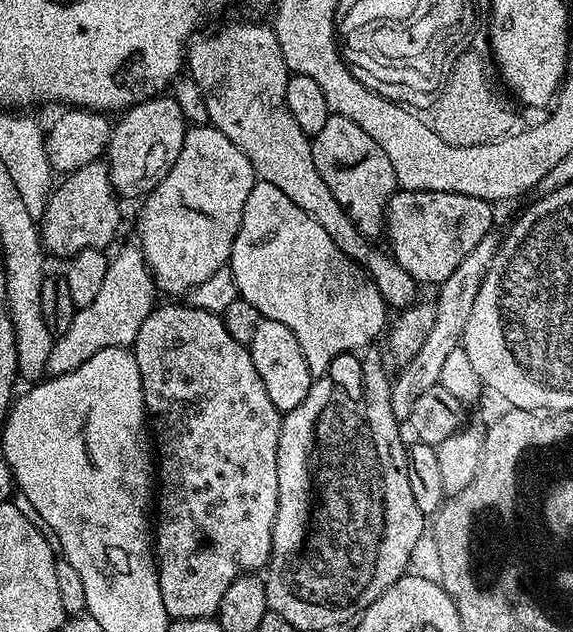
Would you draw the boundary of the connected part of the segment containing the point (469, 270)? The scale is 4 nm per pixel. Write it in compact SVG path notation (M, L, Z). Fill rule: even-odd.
M490 232L463 258L459 266L449 278L438 287L439 292L435 297L435 309L437 310L437 319L433 324L432 333L425 338L425 343L421 346L420 353L411 359L407 365L400 370L399 376L394 377L390 385L391 398L390 406L393 410L396 421L407 422L411 416L411 410L415 401L421 397L428 388L433 388L439 383L442 367L450 354L463 341L465 326L468 325L469 316L473 310L473 304L476 302L477 292L480 289L481 282L485 274L491 268L492 260L499 250L501 243L500 235Z

